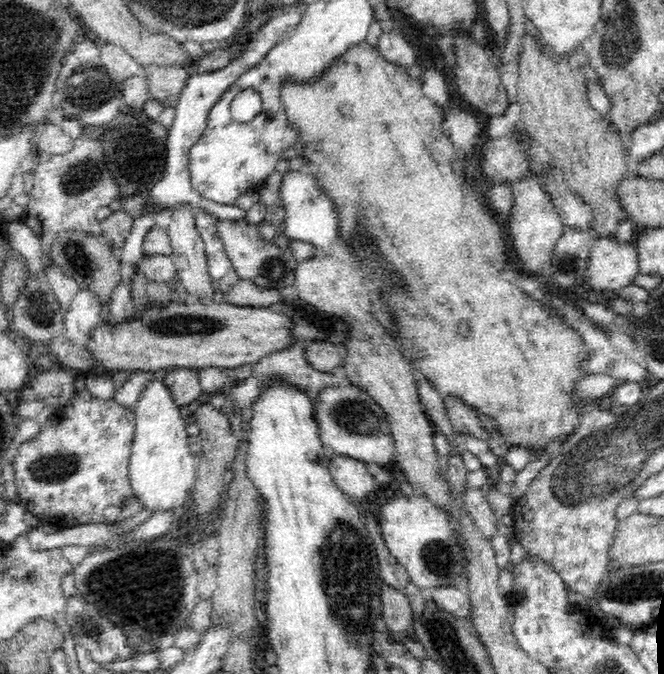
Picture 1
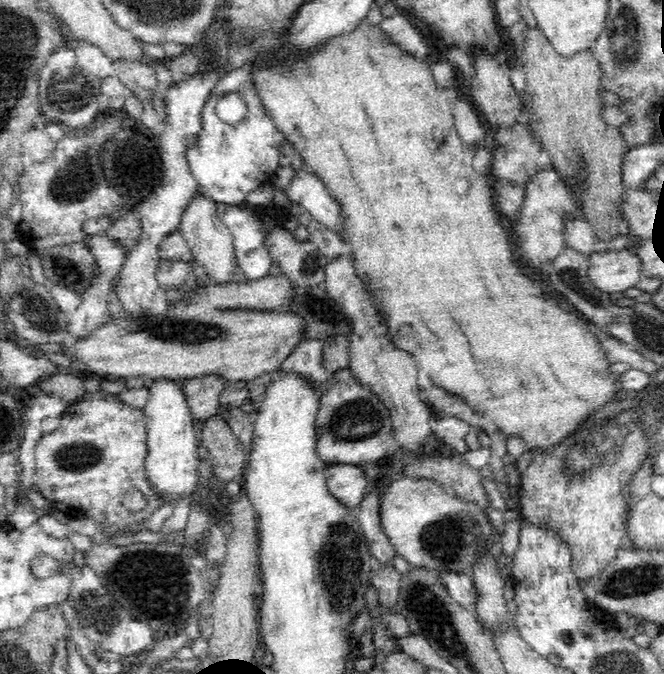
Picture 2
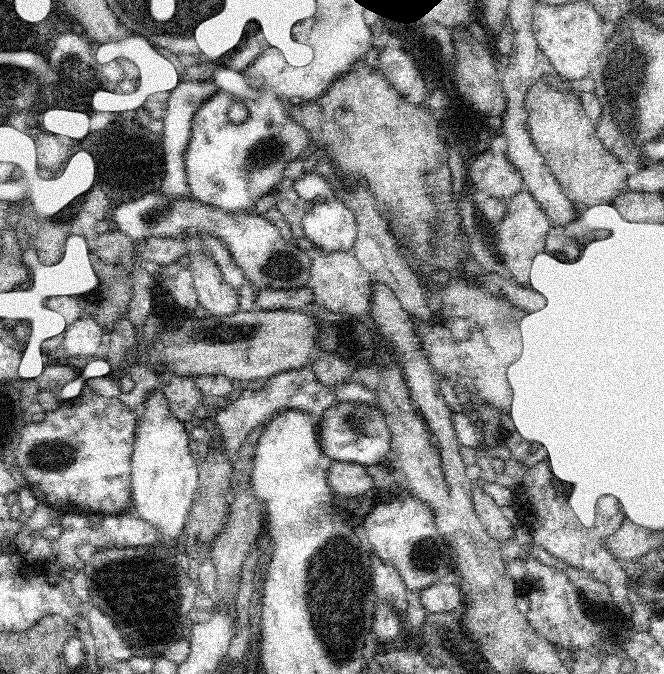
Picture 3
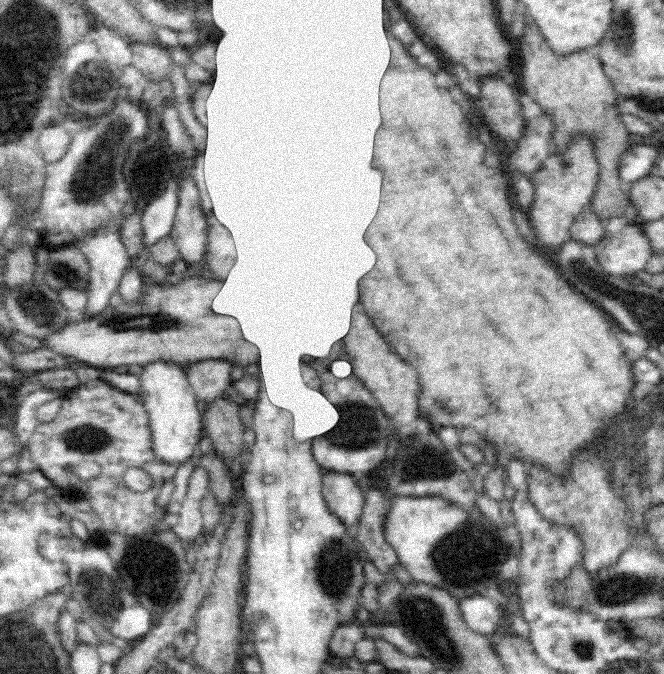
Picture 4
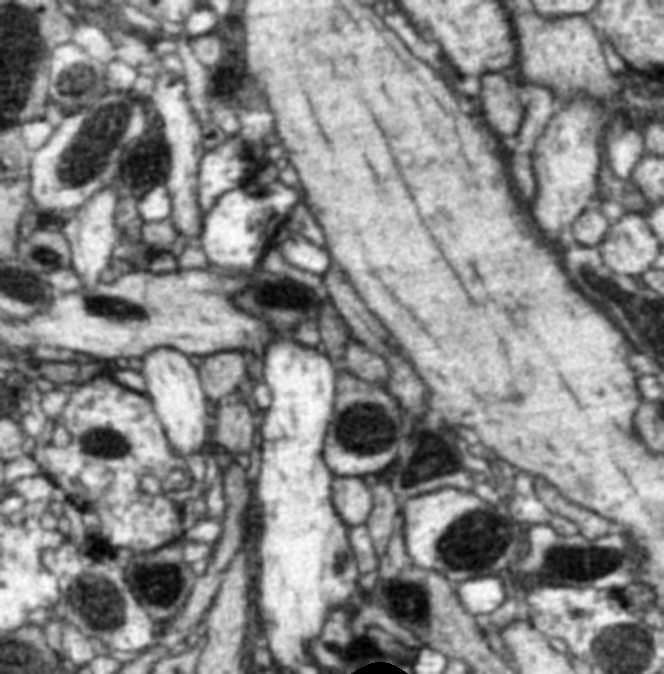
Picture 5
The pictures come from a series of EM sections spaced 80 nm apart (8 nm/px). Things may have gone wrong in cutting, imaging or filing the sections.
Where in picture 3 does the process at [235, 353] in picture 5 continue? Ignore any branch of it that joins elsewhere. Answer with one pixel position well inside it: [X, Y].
[185, 395]

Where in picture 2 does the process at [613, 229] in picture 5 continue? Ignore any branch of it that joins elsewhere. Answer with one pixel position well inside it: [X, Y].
[616, 271]

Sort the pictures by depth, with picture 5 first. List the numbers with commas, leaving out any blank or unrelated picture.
5, 4, 2, 1, 3

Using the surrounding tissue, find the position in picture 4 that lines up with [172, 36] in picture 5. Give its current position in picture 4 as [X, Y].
[176, 37]

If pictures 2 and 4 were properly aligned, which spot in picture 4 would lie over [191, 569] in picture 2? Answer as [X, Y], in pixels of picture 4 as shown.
[182, 559]

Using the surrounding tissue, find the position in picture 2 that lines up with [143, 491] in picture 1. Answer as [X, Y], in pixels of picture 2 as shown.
[152, 495]

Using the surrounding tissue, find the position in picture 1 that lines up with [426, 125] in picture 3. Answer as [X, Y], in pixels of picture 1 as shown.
[421, 120]

